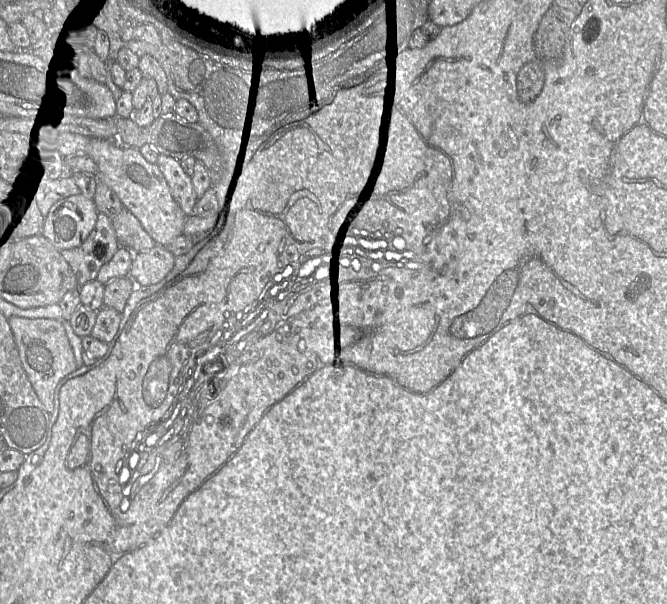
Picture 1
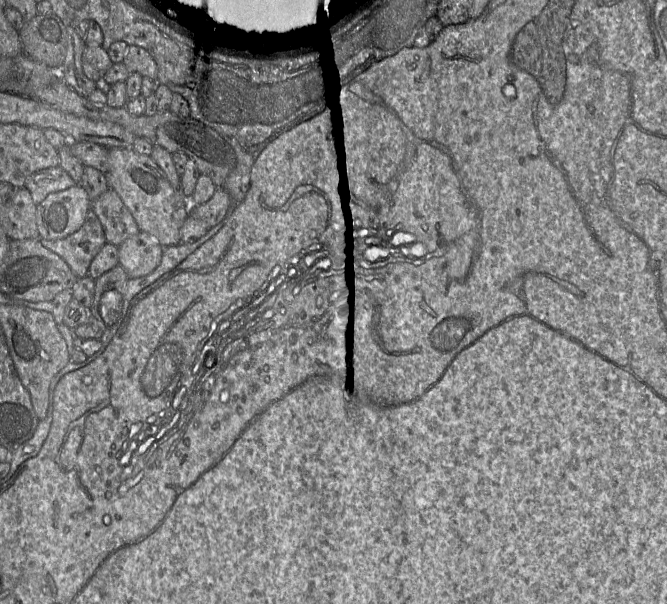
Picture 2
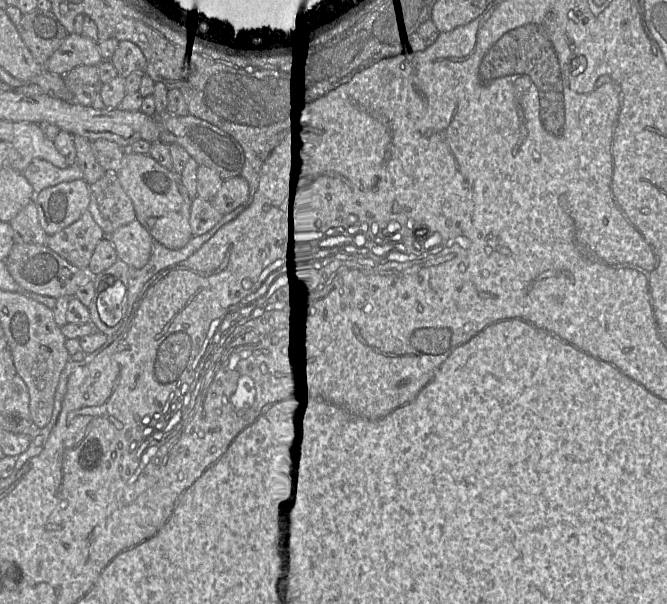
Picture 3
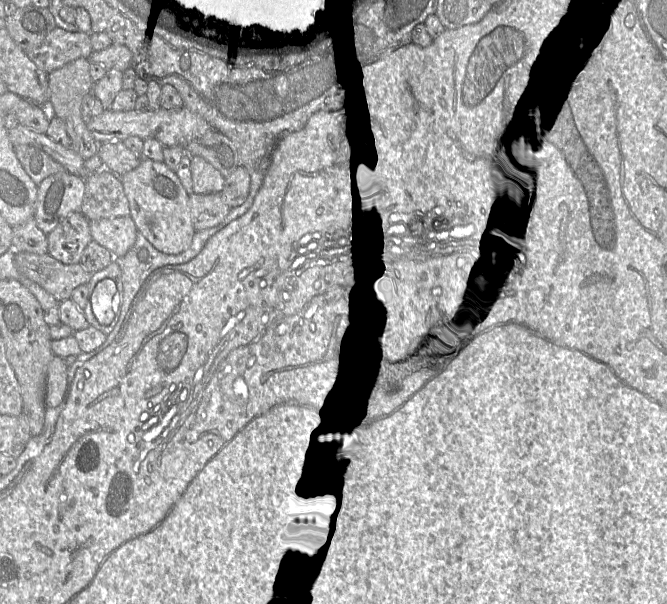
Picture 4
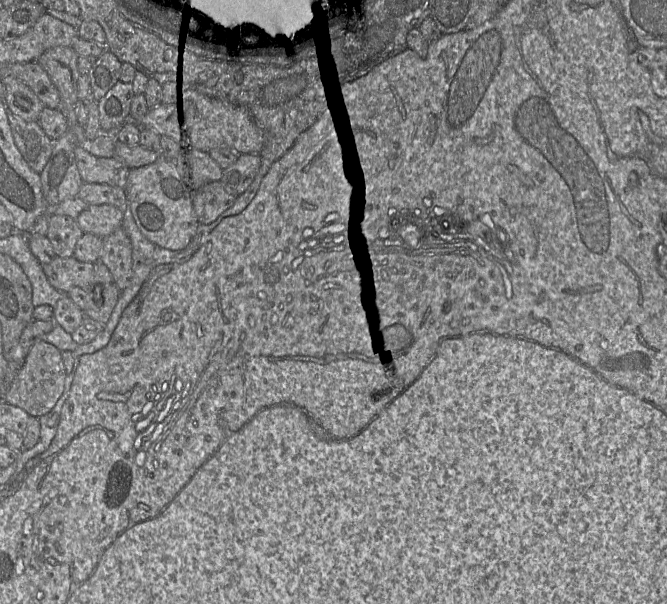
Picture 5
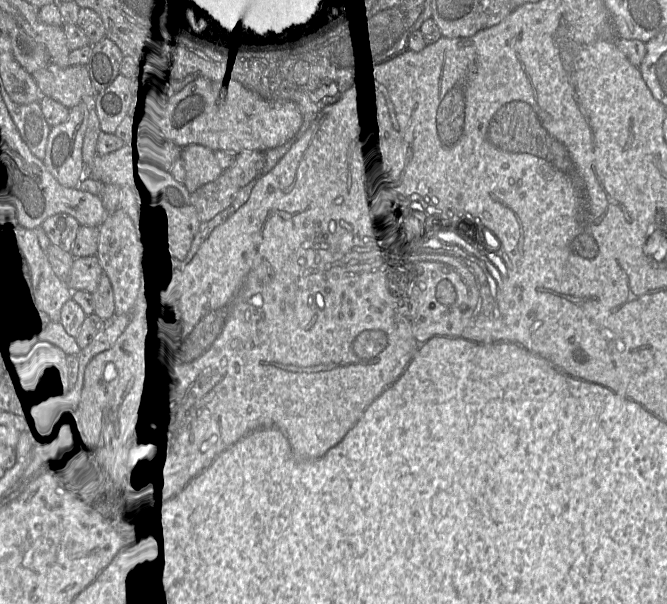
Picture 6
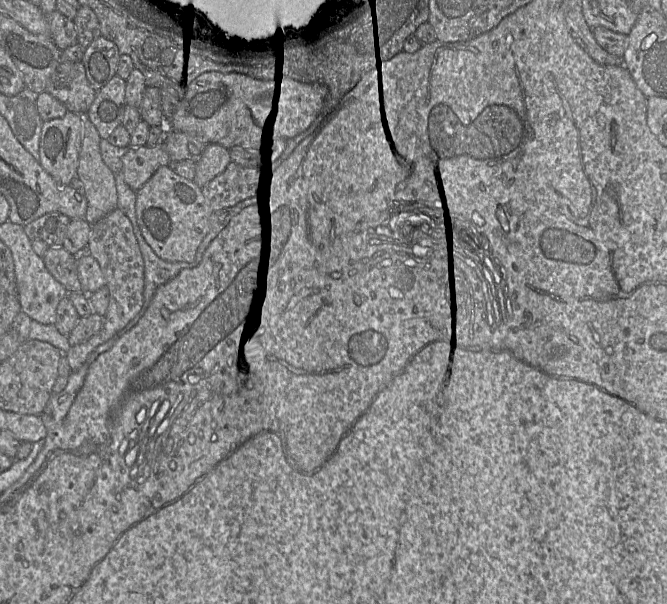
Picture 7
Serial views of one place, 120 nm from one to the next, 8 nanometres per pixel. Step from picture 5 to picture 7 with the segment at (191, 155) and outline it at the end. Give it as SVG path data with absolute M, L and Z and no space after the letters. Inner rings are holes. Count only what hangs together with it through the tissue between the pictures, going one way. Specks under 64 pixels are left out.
M207 144L202 155L195 161L194 182L202 188L221 174L231 162L229 150L219 144Z

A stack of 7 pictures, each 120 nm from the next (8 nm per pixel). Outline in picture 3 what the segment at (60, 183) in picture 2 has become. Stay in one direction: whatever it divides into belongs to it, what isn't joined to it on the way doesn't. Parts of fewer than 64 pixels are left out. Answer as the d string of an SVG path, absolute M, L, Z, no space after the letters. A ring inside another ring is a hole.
M34 159L23 171L23 174L35 193L62 182L83 179L82 171L77 164L60 169L42 159Z

